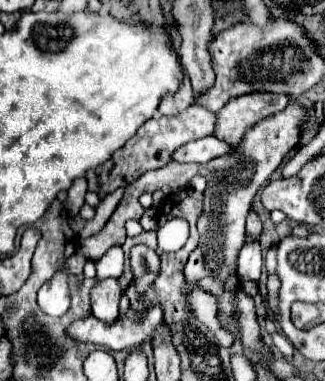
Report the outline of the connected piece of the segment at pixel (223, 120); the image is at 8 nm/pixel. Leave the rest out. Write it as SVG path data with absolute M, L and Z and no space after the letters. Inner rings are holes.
M247 93L233 97L221 111L217 111L213 135L235 147L251 125L255 125L257 121L261 121L271 113L285 109L287 103L289 97L283 93Z

